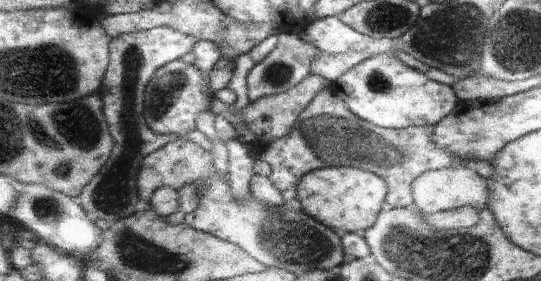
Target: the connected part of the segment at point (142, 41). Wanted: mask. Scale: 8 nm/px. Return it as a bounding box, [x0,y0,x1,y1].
[78,26,210,222]

